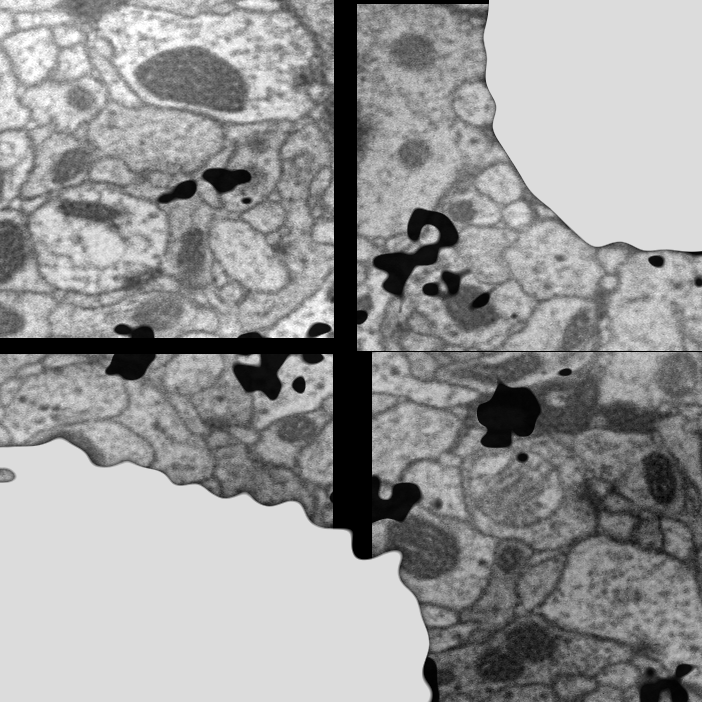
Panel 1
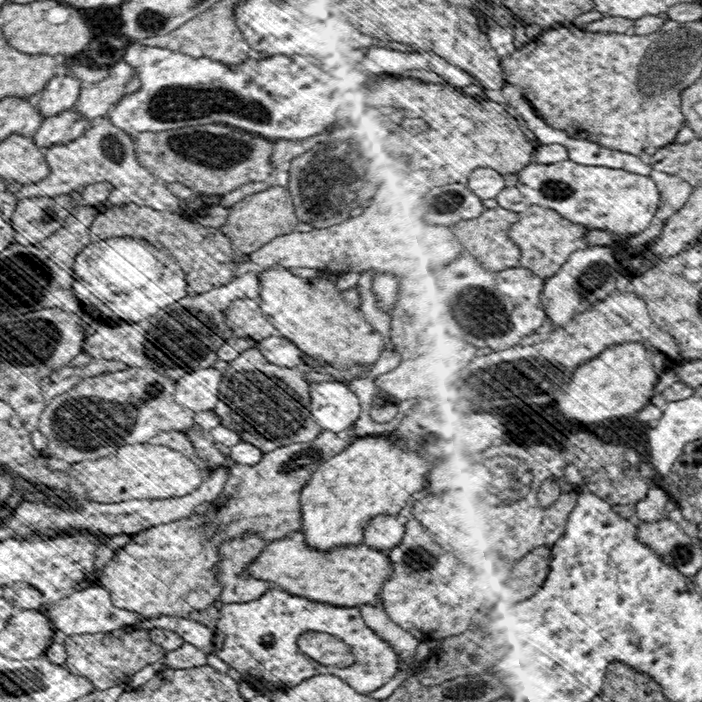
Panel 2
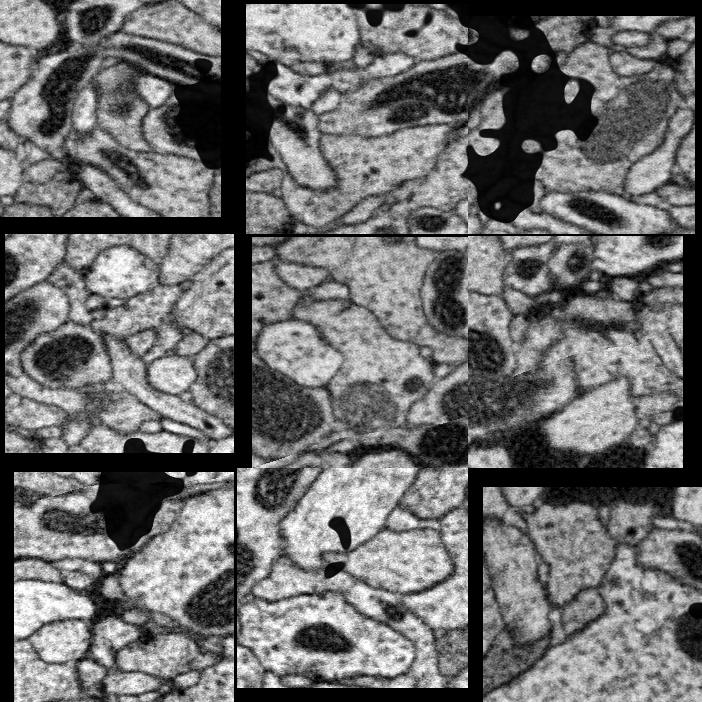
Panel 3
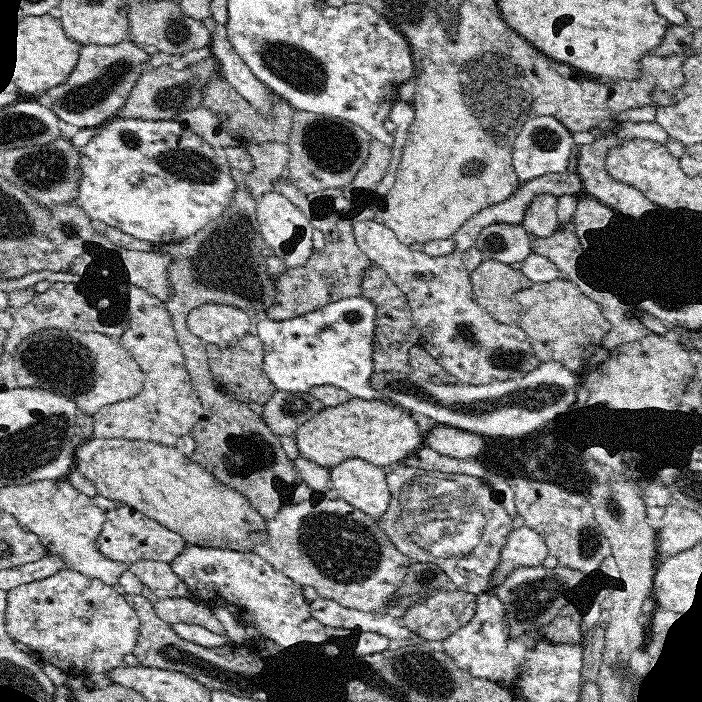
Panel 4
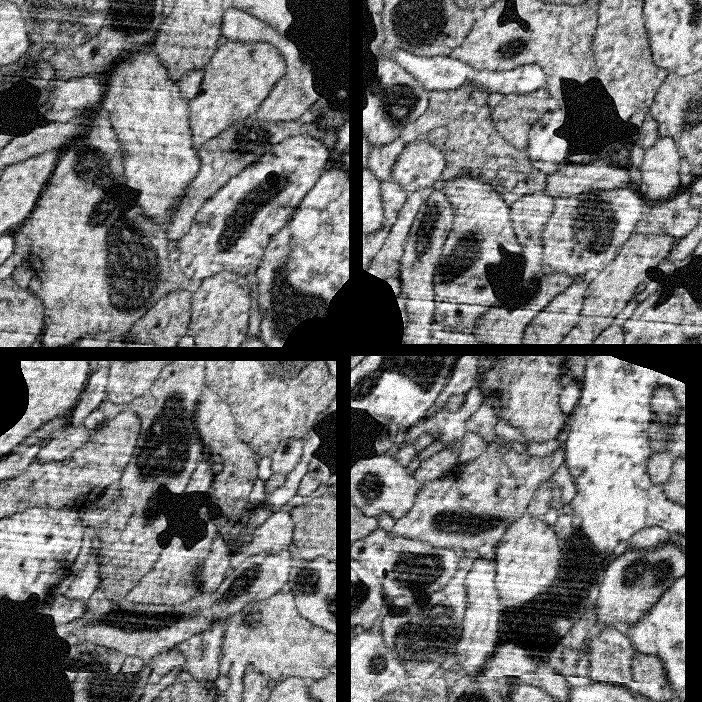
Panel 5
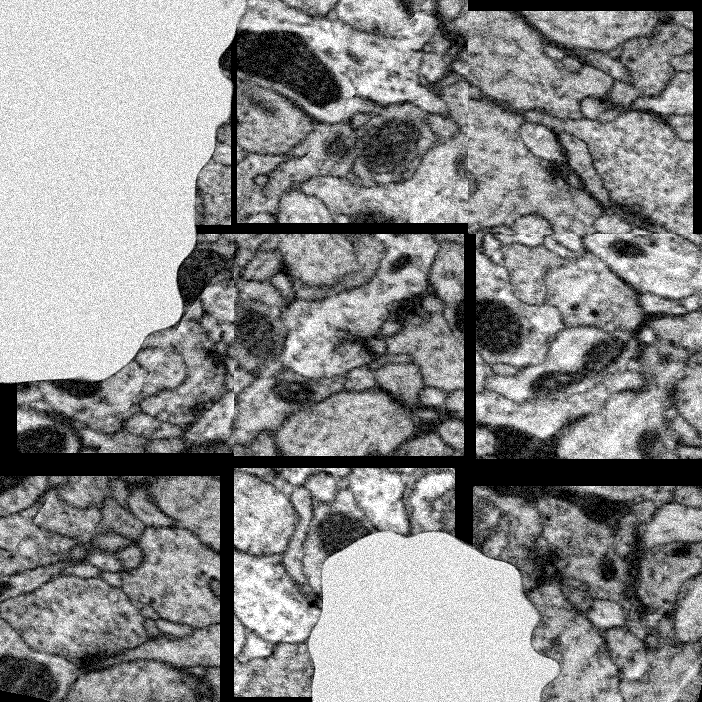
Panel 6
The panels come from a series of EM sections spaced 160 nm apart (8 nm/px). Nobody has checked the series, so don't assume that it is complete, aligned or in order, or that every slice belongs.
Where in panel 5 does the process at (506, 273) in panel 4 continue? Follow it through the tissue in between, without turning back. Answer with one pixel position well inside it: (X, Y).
(331, 526)

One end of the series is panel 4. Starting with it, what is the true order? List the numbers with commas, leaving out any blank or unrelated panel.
4, 1, 6, 2, 3, 5

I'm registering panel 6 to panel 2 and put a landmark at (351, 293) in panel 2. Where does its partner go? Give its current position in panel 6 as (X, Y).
(374, 256)

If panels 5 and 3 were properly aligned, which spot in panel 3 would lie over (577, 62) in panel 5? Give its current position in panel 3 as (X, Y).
(194, 255)

